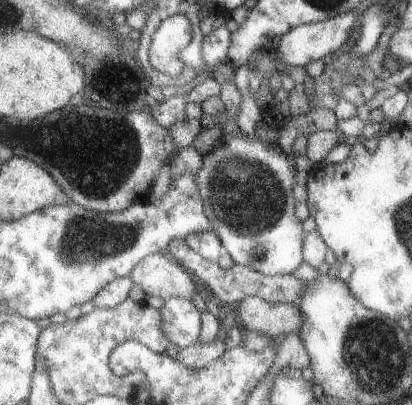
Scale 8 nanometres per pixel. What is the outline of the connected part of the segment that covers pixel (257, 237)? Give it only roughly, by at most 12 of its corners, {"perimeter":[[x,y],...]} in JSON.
{"perimeter":[[220,137],[195,172],[235,264],[295,273],[307,234],[295,165]]}

